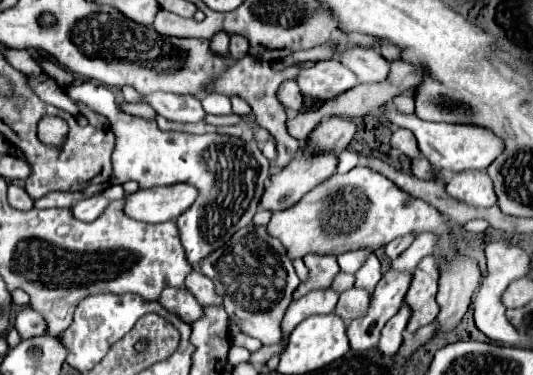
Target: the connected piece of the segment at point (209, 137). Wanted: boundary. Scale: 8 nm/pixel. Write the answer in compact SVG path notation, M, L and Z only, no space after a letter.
M94 82L70 86L68 96L72 100L88 104L92 110L104 114L110 122L110 130L116 136L110 184L124 184L128 180L134 180L140 184L140 188L152 188L184 182L192 184L198 190L198 198L194 200L190 210L176 218L186 258L194 270L198 270L198 262L202 262L202 258L206 258L210 250L224 246L236 230L252 222L262 198L264 180L270 174L270 164L250 136L234 138L214 132L164 132L156 126L154 120L130 116L118 110L114 94L106 86Z

